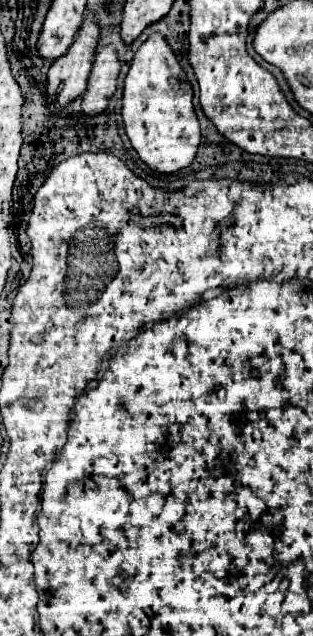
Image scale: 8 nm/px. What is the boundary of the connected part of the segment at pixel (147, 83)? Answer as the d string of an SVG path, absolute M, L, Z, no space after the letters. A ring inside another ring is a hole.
M152 33L148 37L148 41L142 43L142 47L136 51L132 67L126 75L122 119L124 119L124 129L126 129L126 135L128 135L134 151L150 169L154 169L158 173L176 173L176 171L188 167L194 161L194 157L198 153L198 145L200 145L200 125L198 125L198 117L196 117L194 105L192 105L192 87L188 83L186 91L184 91L184 87L174 89L170 79L178 79L180 83L186 83L186 81L182 81L184 71L178 65L166 39L160 33Z

